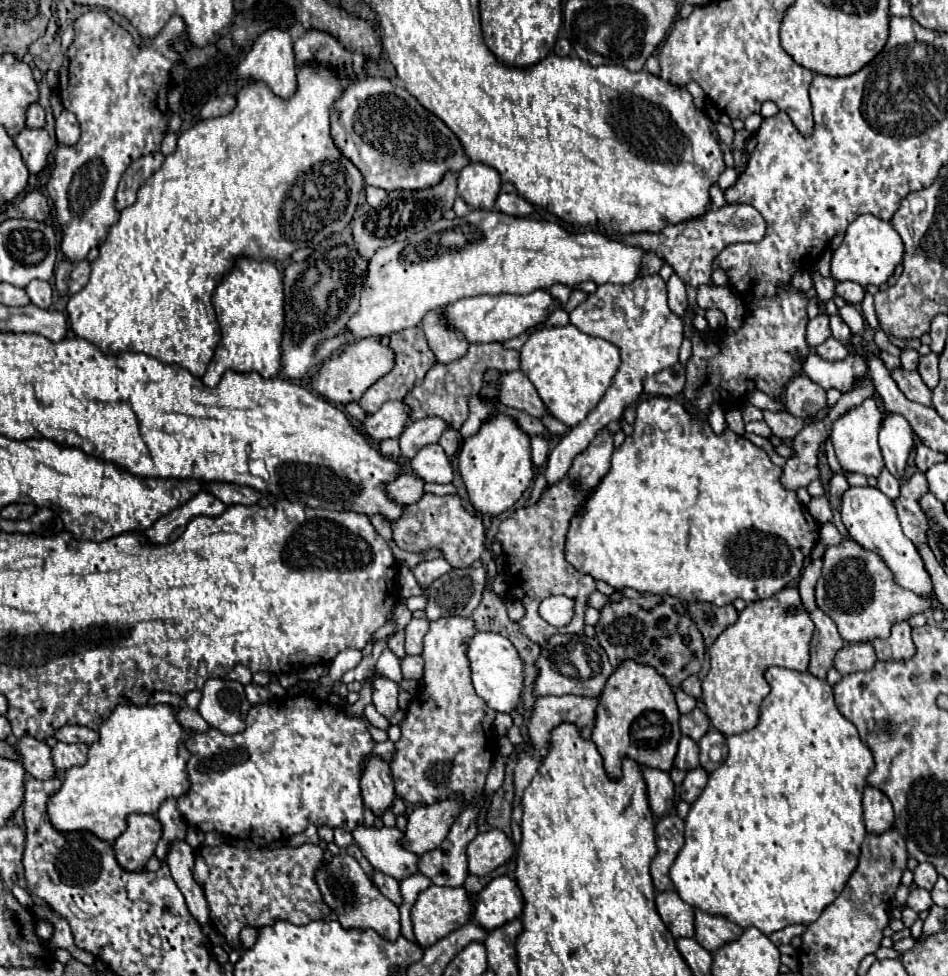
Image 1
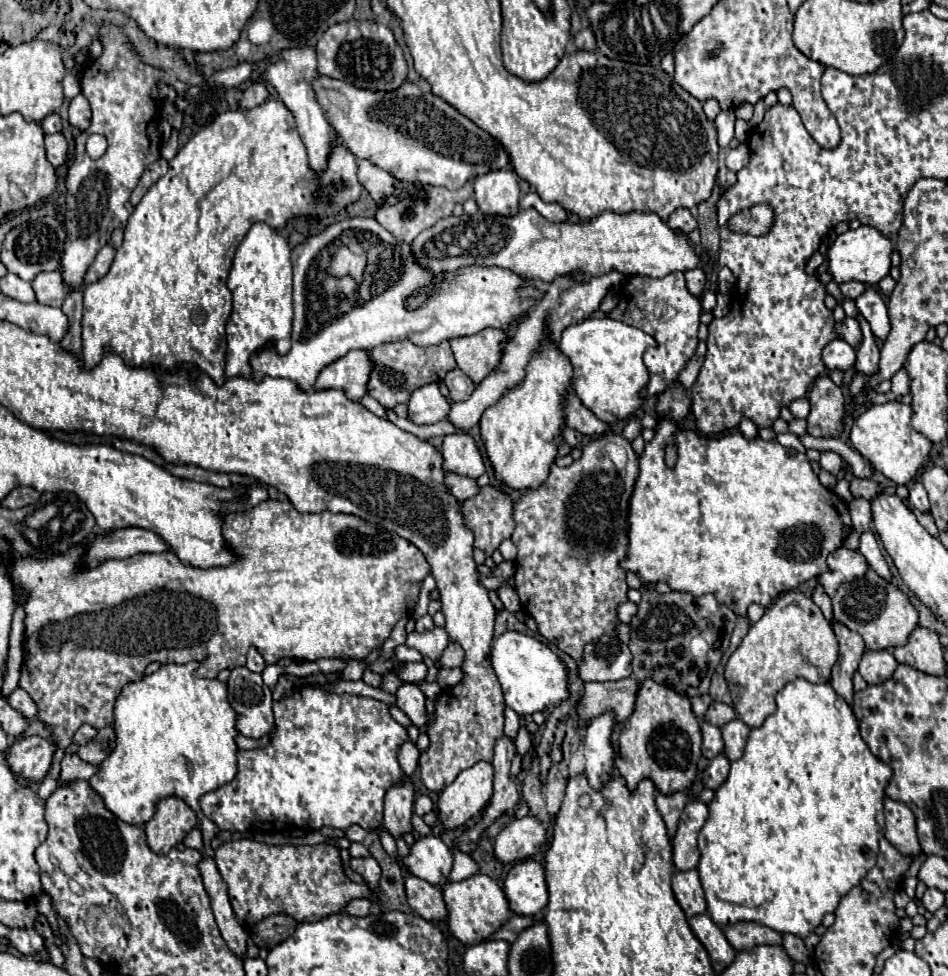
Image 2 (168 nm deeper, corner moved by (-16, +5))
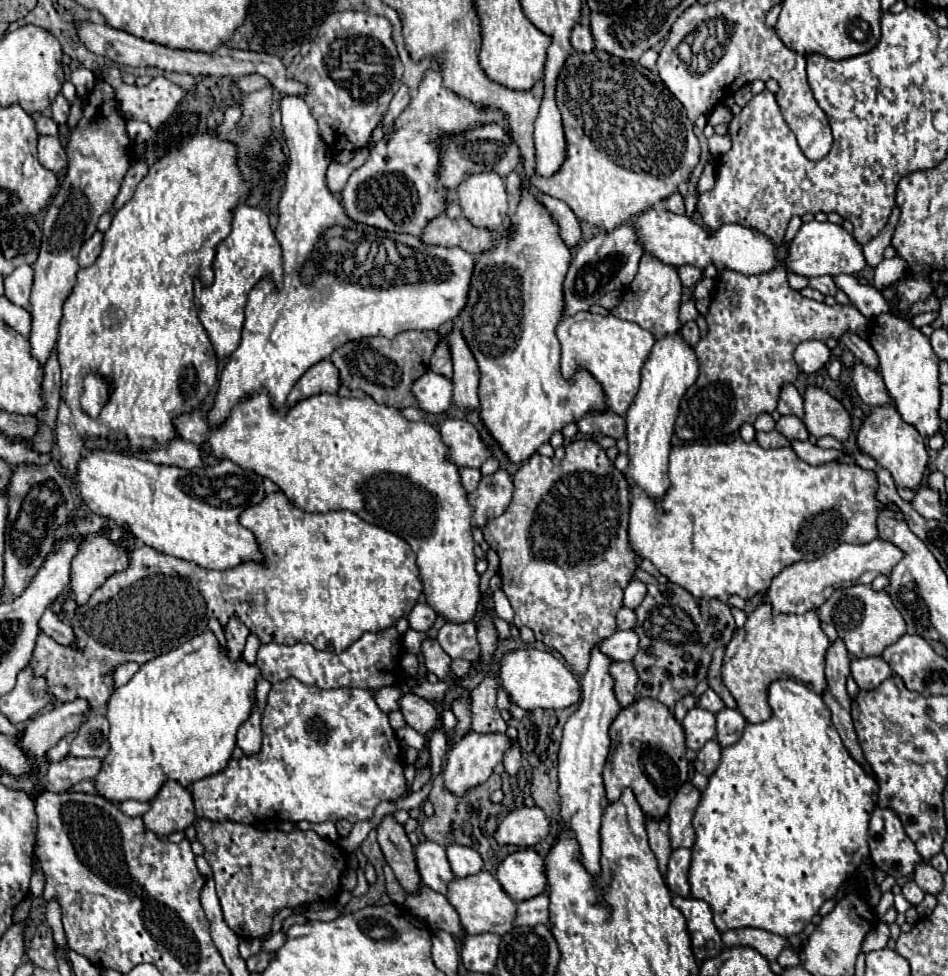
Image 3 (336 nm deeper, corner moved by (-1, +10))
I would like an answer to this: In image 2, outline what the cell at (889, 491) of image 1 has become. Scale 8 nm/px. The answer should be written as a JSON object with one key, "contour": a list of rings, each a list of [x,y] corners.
{"contour":[[[912,481],[910,485],[908,485],[908,501],[910,501],[910,505],[914,507],[914,509],[920,509],[920,511],[928,511],[930,509],[930,503],[928,503],[928,495],[926,495],[926,489],[922,487],[922,483],[920,481]]]}

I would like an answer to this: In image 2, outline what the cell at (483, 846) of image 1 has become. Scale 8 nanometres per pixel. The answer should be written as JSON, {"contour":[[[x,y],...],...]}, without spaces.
{"contour":[[[526,815],[522,819],[514,819],[498,833],[494,841],[494,855],[500,863],[516,863],[532,857],[544,843],[546,829],[540,827],[536,817]]]}

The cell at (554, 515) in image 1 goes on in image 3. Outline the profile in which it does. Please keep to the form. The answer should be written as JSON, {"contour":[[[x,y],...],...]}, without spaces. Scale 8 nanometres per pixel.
{"contour":[[[581,438],[581,440],[571,442],[565,448],[565,458],[563,460],[551,460],[551,458],[541,456],[537,452],[533,456],[529,456],[519,466],[519,470],[515,472],[515,492],[513,492],[511,504],[507,506],[507,510],[501,516],[489,520],[485,524],[485,528],[483,528],[483,534],[485,534],[487,544],[501,558],[499,576],[501,576],[501,582],[503,582],[503,592],[507,594],[507,598],[509,598],[513,610],[515,610],[515,626],[517,628],[521,628],[521,626],[531,628],[535,632],[535,638],[539,642],[543,642],[545,646],[557,650],[565,658],[565,662],[573,668],[573,672],[577,672],[577,674],[585,672],[585,668],[589,664],[589,648],[593,648],[593,640],[609,638],[617,630],[617,626],[615,626],[615,614],[623,606],[623,590],[633,580],[633,574],[635,574],[635,570],[641,564],[641,554],[631,546],[629,536],[627,536],[627,528],[629,528],[629,506],[631,506],[629,504],[629,486],[625,484],[625,476],[613,466],[613,462],[609,462],[605,450],[593,438]]]}

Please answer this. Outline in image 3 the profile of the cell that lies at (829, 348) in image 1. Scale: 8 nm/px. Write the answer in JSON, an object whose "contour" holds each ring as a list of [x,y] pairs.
{"contour":[[[807,340],[807,342],[801,342],[795,352],[793,352],[793,358],[799,366],[801,372],[805,374],[813,374],[817,370],[821,370],[829,358],[831,358],[831,352],[827,348],[825,342],[819,342],[819,340]]]}

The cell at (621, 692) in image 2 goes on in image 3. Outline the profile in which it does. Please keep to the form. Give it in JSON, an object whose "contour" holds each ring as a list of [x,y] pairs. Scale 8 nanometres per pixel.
{"contour":[[[615,662],[613,664],[613,678],[615,678],[615,692],[617,700],[621,700],[621,706],[627,708],[637,700],[635,684],[639,680],[635,664],[633,662]]]}

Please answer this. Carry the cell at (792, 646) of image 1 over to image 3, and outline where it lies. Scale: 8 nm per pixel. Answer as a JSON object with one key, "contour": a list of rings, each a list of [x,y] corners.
{"contour":[[[761,604],[755,612],[749,614],[745,626],[747,630],[737,630],[725,650],[723,682],[737,700],[739,710],[747,722],[763,722],[771,718],[767,688],[773,680],[793,678],[817,694],[825,692],[825,654],[829,640],[821,630],[817,612],[773,616],[769,604]]]}

